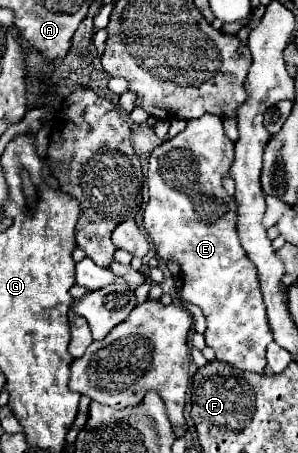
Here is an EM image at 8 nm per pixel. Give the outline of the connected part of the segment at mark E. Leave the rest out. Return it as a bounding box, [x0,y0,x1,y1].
[143,114,273,372]

